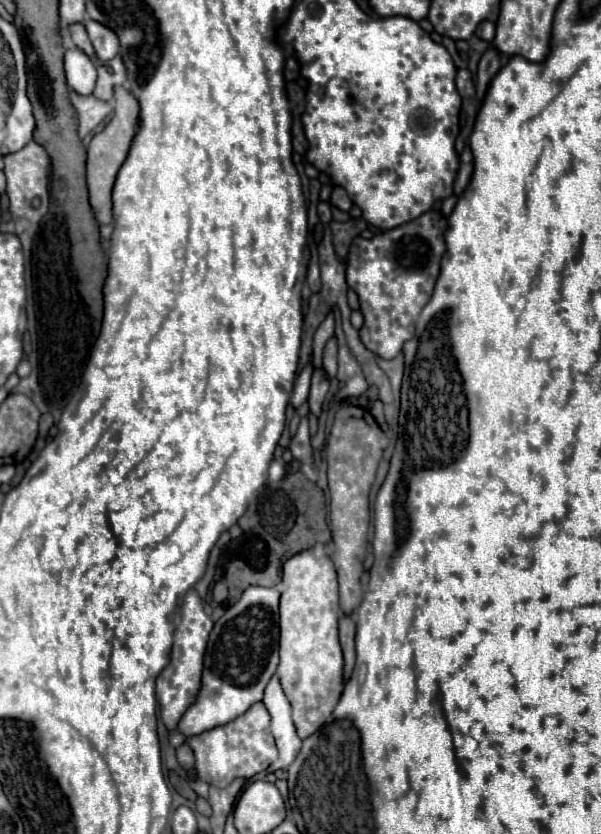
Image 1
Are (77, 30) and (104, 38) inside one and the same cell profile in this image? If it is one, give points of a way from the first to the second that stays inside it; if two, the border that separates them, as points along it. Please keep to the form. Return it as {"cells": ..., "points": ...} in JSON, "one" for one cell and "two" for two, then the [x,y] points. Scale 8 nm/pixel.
{"cells":"two","points":[[83,23],[85,27],[85,32],[88,34],[89,40],[92,42],[93,48],[95,49],[96,55],[100,58],[101,64]]}

